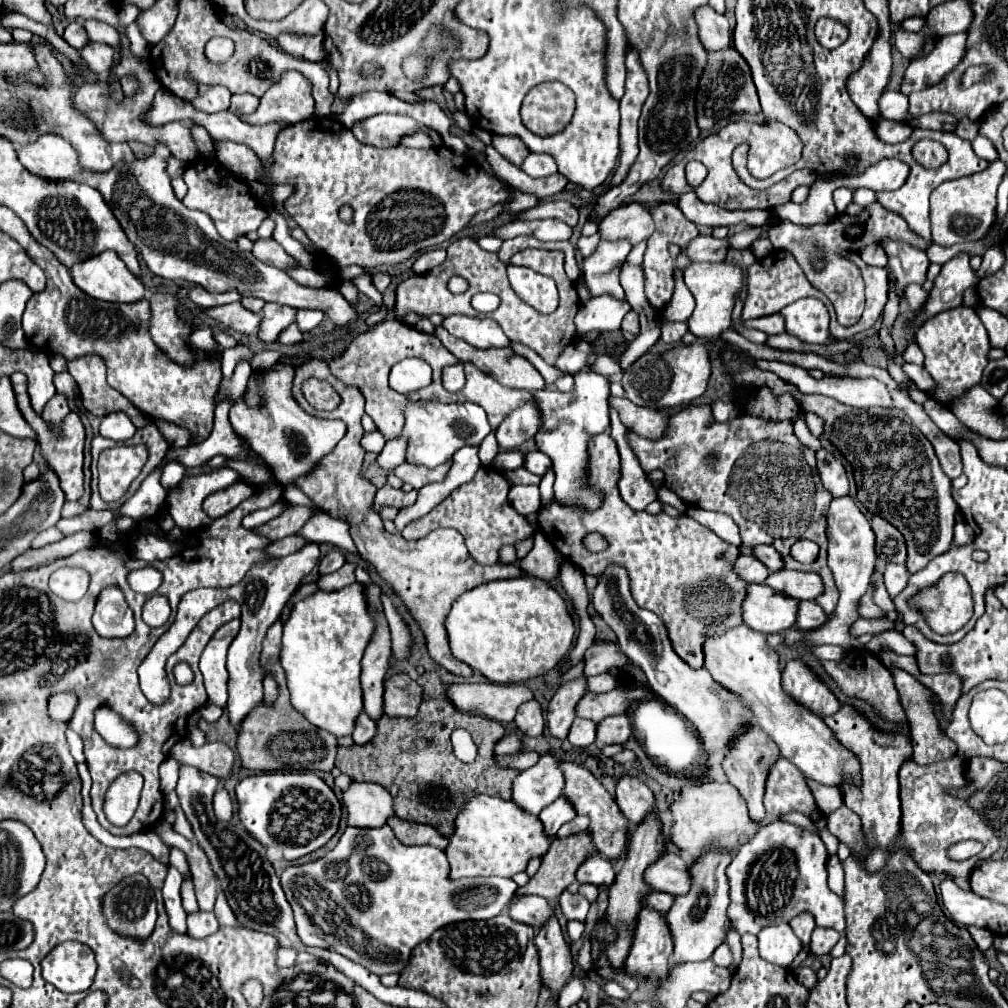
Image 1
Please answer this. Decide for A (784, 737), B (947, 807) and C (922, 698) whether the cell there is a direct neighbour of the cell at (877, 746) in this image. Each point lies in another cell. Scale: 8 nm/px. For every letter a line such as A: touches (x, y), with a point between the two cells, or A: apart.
A: touches (846, 749)
B: touches (900, 801)
C: touches (912, 746)

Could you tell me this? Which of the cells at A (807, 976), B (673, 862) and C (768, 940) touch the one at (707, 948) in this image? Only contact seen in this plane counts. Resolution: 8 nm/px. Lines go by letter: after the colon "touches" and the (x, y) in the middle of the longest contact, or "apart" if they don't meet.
A: apart
B: touches (690, 882)
C: apart

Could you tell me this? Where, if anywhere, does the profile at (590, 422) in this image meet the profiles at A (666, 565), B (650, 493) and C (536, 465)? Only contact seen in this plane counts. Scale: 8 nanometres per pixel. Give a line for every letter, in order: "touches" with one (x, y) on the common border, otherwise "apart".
A: touches (590, 481)
B: touches (608, 417)
C: touches (546, 455)

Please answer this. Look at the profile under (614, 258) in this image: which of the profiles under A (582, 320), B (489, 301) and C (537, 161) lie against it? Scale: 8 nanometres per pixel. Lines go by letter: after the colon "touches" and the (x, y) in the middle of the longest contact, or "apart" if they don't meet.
A: touches (609, 294)
B: apart
C: apart

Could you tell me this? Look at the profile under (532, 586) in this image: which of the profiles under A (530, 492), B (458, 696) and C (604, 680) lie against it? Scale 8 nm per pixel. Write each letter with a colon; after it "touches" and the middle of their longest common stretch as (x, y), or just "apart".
A: apart
B: touches (505, 684)
C: apart

